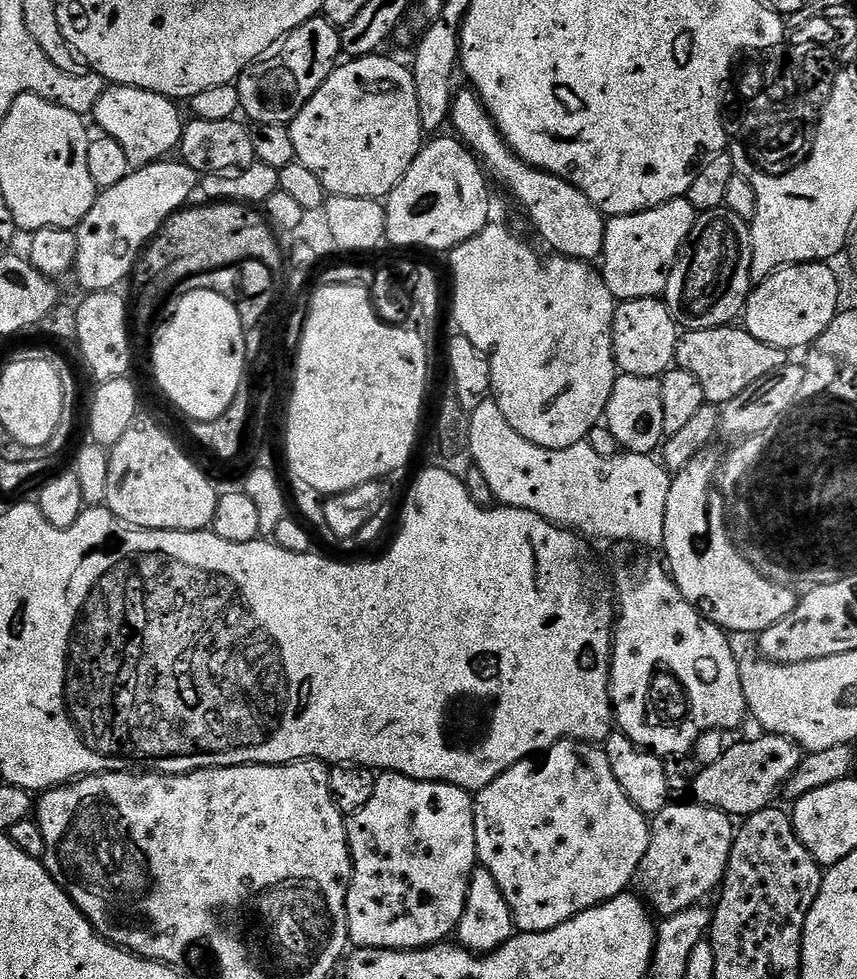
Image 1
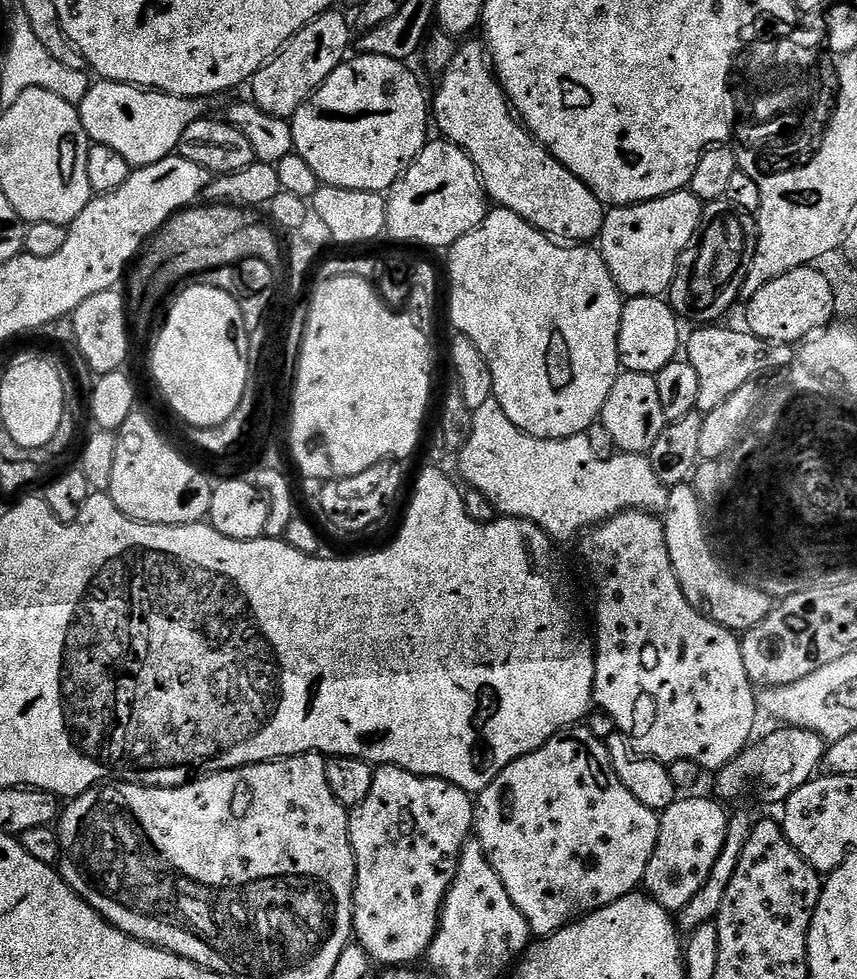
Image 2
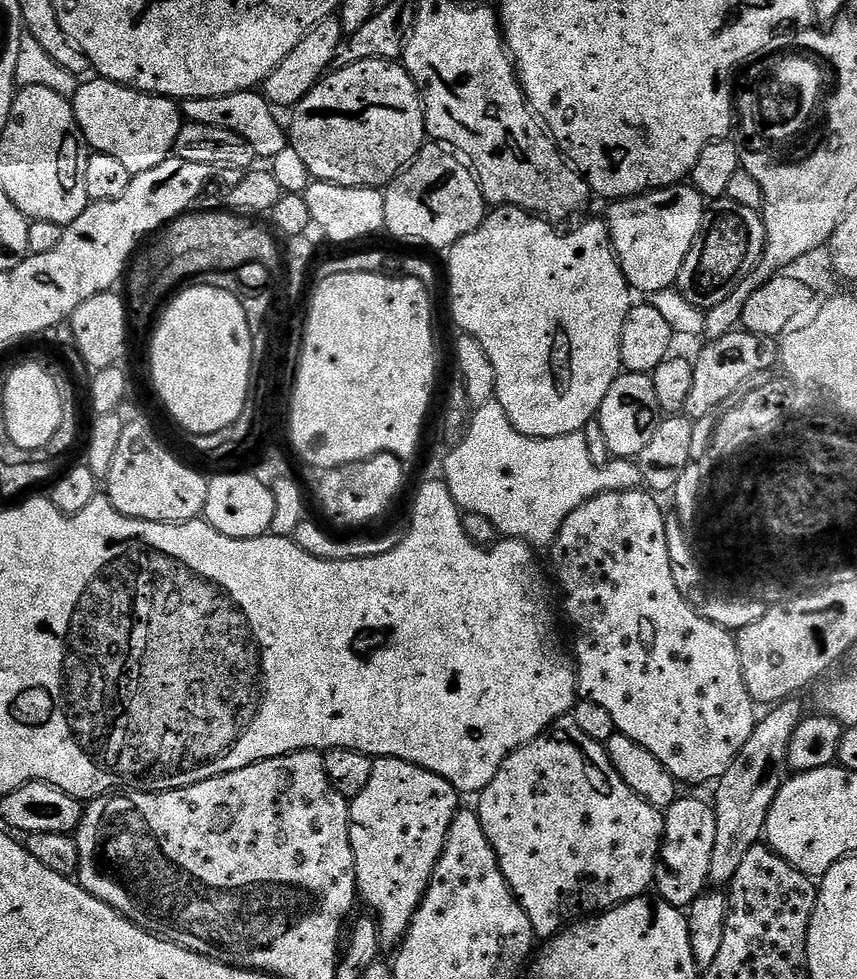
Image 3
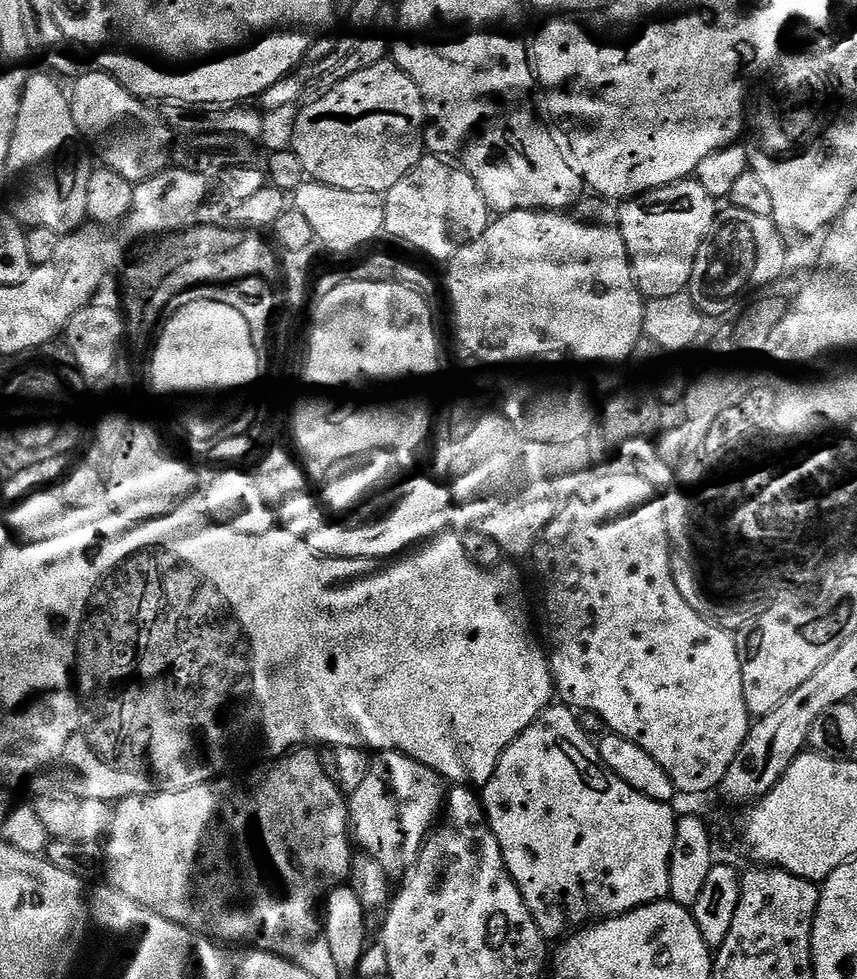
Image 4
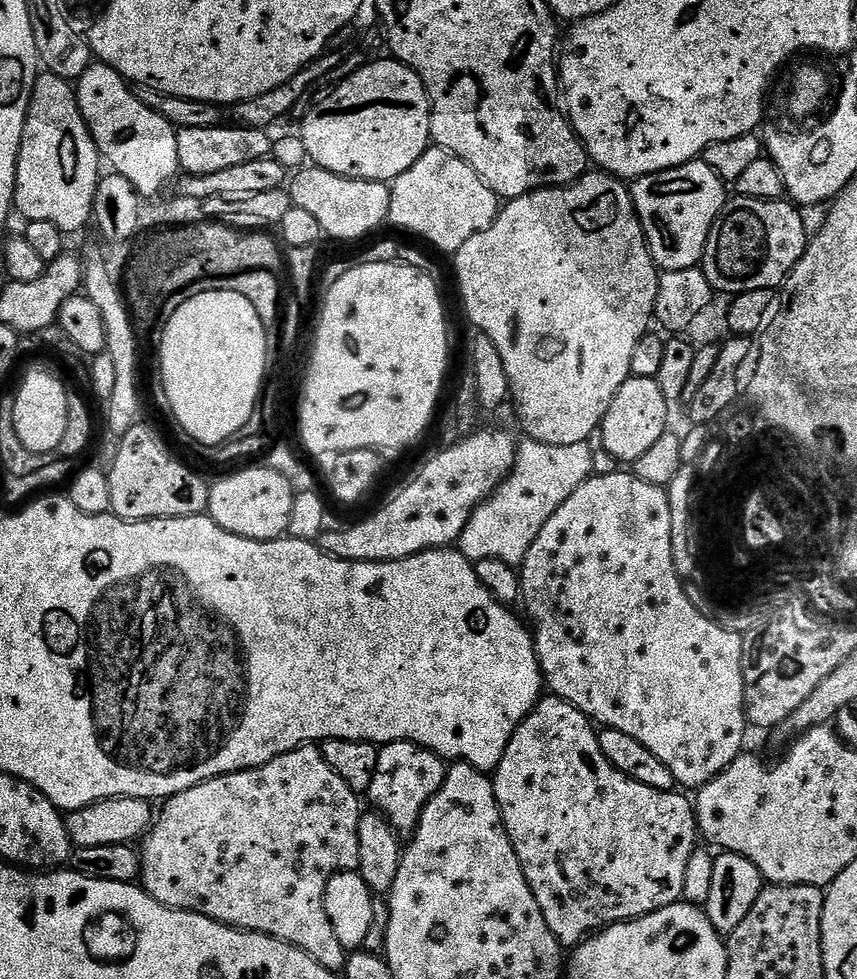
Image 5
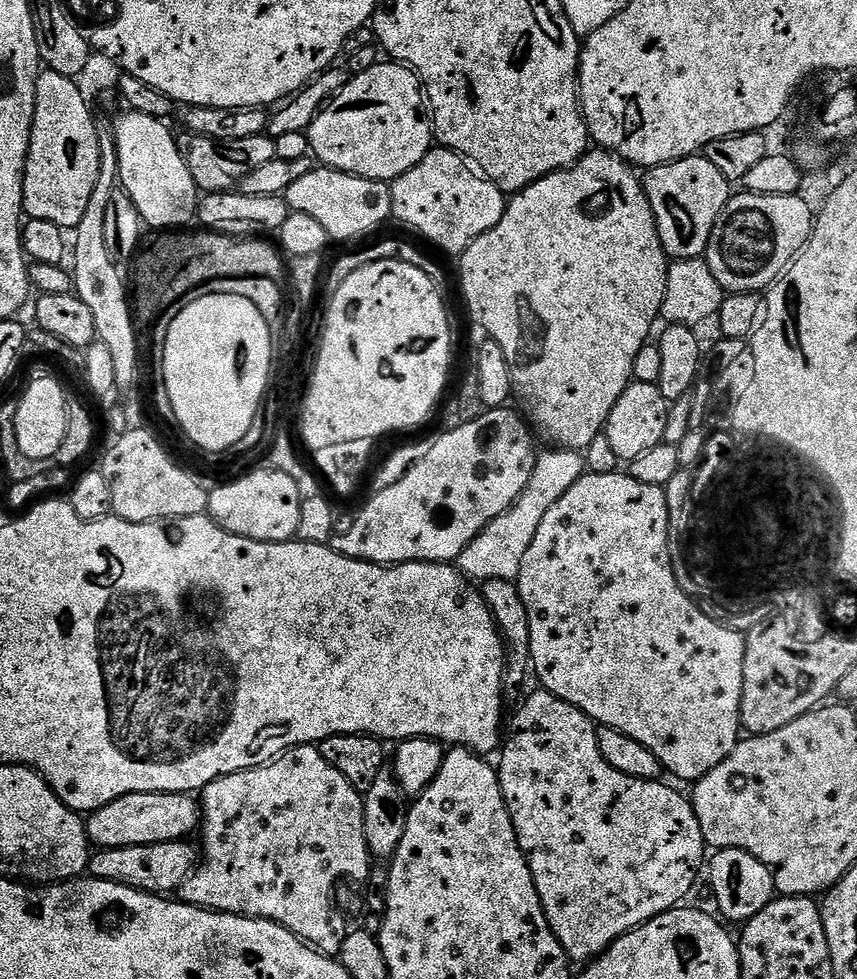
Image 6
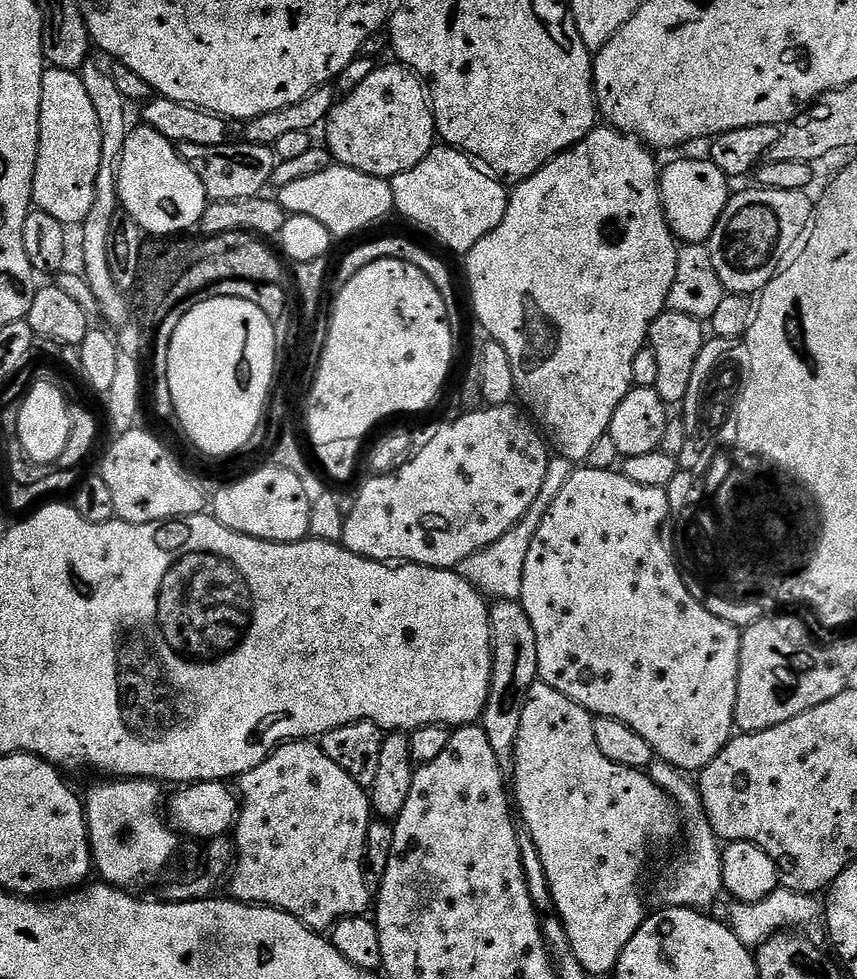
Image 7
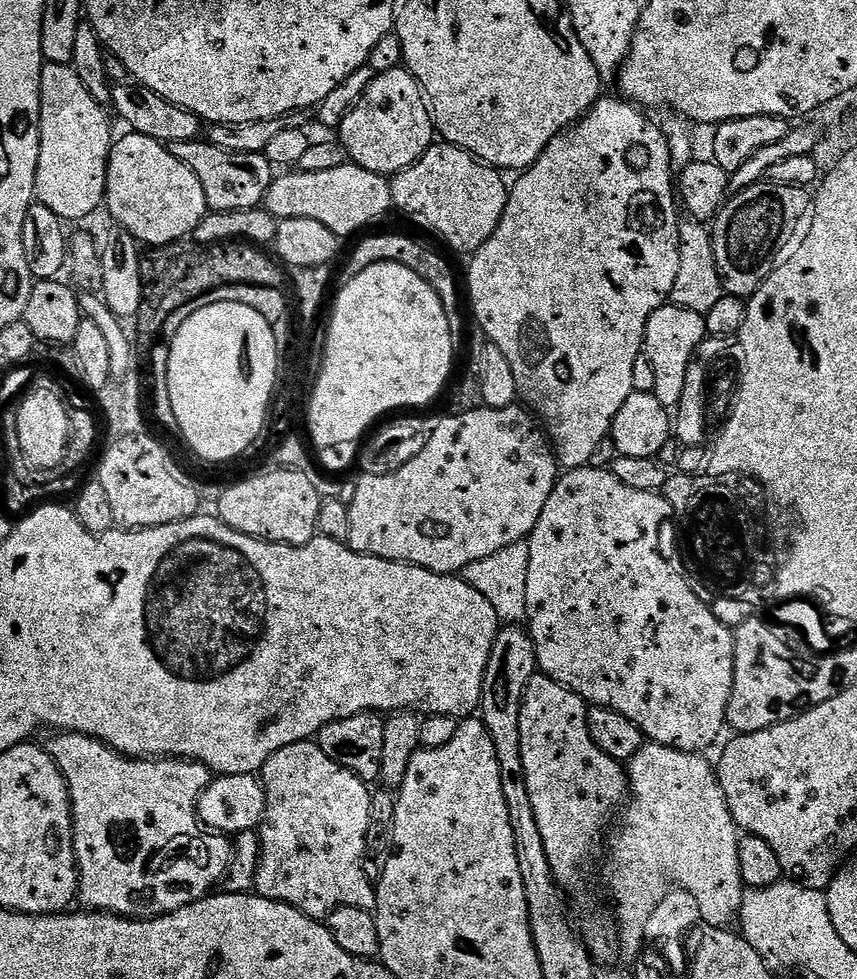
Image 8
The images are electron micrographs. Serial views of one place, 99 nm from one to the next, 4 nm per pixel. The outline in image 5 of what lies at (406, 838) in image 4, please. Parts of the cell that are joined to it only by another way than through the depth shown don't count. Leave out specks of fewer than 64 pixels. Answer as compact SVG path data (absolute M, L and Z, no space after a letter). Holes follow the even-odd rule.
M403 740L385 744L378 754L378 770L374 782L370 782L366 793L372 799L371 807L387 820L388 825L398 834L415 832L422 810L438 794L444 781L445 761L435 756L429 748Z

